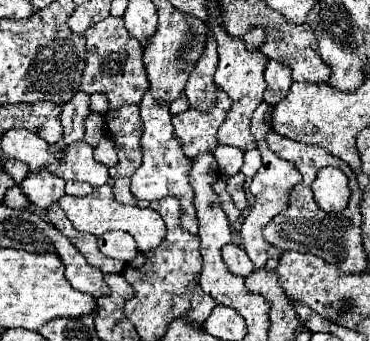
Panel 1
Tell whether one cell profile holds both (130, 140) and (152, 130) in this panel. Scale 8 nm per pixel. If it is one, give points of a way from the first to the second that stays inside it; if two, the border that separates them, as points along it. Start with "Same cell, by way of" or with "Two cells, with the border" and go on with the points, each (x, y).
Two cells, with the border (138, 200), (131, 193), (130, 180), (133, 173), (140, 167), (143, 158), (143, 148), (141, 147), (143, 120), (140, 114), (140, 104)

